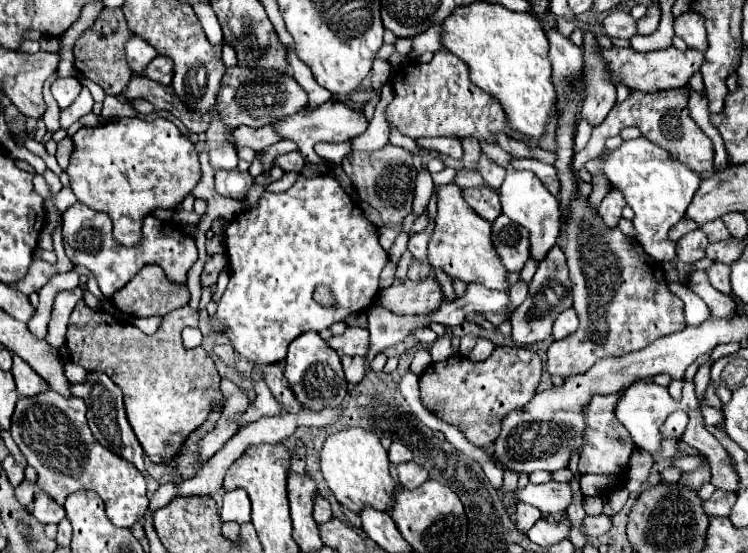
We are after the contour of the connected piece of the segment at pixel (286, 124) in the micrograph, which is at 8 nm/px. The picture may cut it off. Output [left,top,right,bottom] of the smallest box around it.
[276,101,368,165]

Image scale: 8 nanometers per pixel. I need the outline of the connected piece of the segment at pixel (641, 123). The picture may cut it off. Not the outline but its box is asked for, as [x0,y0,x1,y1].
[570,87,714,173]

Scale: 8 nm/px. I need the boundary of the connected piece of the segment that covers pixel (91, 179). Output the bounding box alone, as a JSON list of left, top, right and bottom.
[66,119,202,245]

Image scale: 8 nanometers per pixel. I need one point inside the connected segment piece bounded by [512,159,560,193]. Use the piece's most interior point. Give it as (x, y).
(546, 173)

